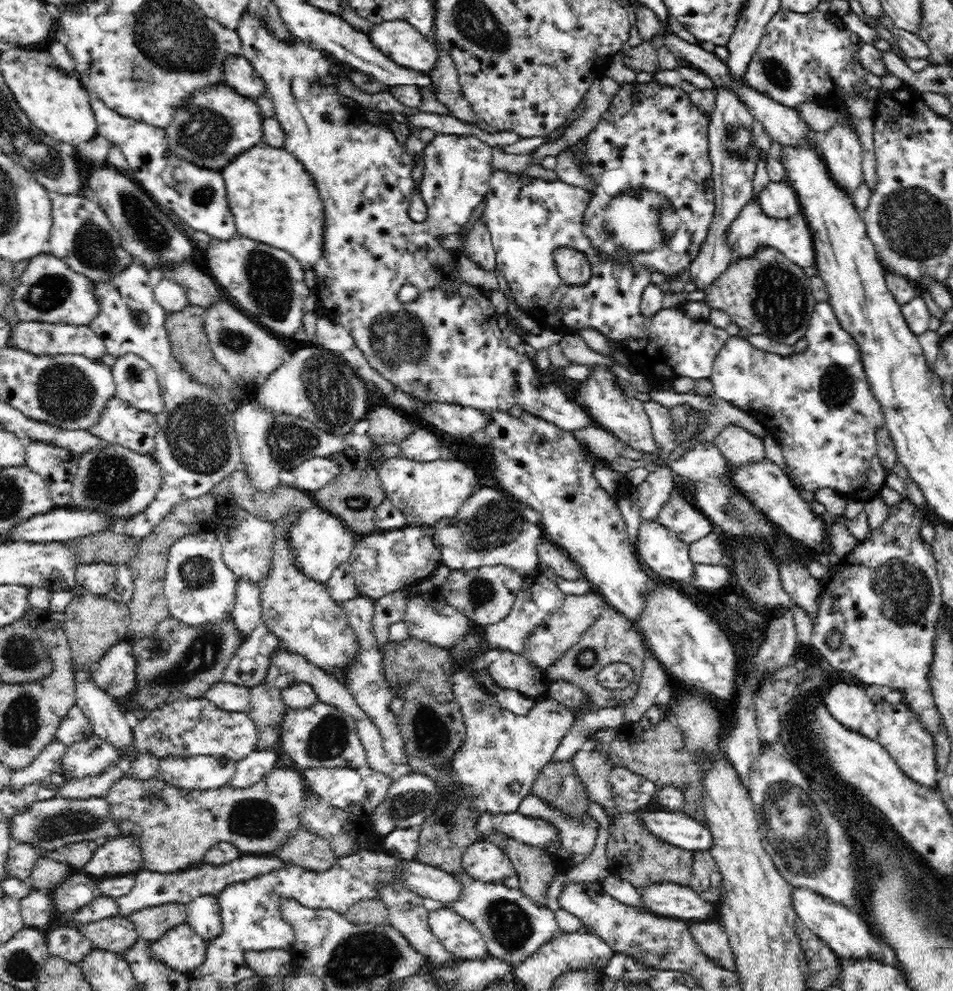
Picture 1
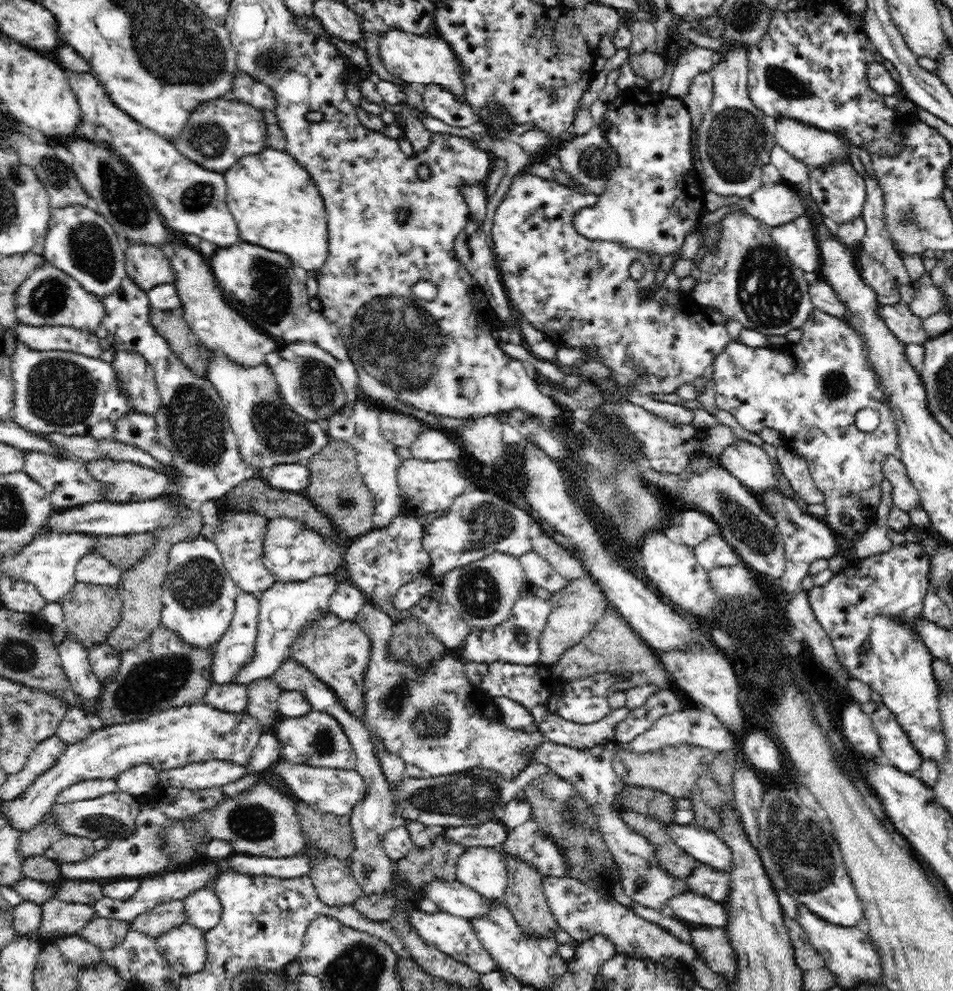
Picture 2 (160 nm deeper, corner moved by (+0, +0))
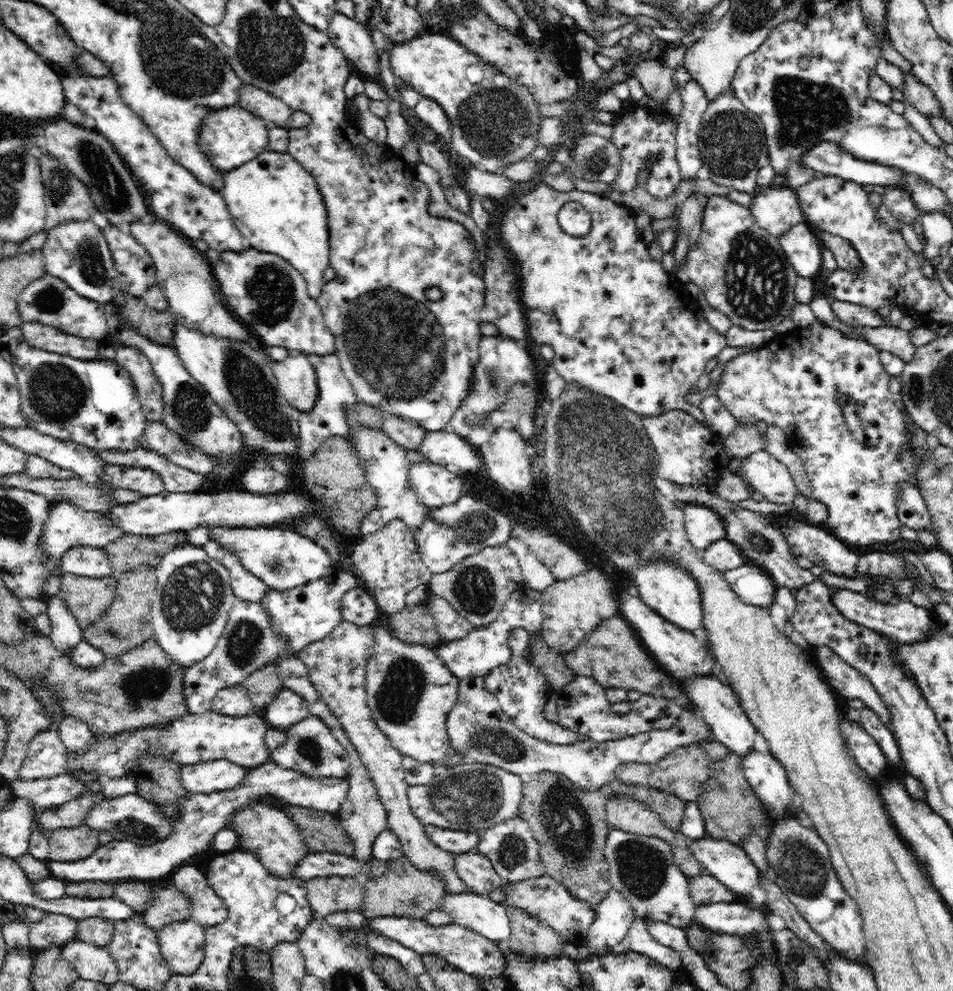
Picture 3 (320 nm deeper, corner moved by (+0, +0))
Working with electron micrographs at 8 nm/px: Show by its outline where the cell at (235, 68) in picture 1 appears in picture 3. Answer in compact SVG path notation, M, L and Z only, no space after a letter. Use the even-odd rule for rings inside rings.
M245 85L241 88L239 105L242 109L262 118L275 127L288 128L290 118L295 112L282 100L252 85Z

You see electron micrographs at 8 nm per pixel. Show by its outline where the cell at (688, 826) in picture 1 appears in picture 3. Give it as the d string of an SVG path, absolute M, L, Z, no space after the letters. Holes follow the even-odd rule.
M705 836L700 840L690 840L689 846L694 857L705 868L706 873L717 878L724 886L727 886L738 896L738 899L748 897L753 891L754 886L758 884L760 871L752 864L752 859L748 857L748 853L740 848L740 846L736 846L735 843Z

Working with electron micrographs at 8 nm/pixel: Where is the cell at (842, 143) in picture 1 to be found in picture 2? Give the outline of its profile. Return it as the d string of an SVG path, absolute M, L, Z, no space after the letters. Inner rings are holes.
M838 162L838 164L812 168L810 182L805 194L812 196L812 202L816 204L816 210L820 212L823 220L832 222L834 225L844 225L863 215L867 188L864 178L848 162L846 164Z

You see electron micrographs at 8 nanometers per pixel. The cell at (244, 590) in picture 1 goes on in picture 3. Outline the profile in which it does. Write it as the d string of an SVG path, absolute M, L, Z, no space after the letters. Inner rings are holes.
M239 600L230 612L223 635L212 652L200 662L187 667L183 674L183 694L188 700L187 713L210 711L220 690L243 685L252 672L288 657L284 653L284 639L271 628L269 615L261 603Z

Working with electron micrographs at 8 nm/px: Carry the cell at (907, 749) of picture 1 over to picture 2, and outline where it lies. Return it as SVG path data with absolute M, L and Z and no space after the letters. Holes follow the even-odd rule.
M882 704L869 715L880 737L883 758L902 772L916 774L924 761L923 757L911 743L907 732L899 725L895 713Z

